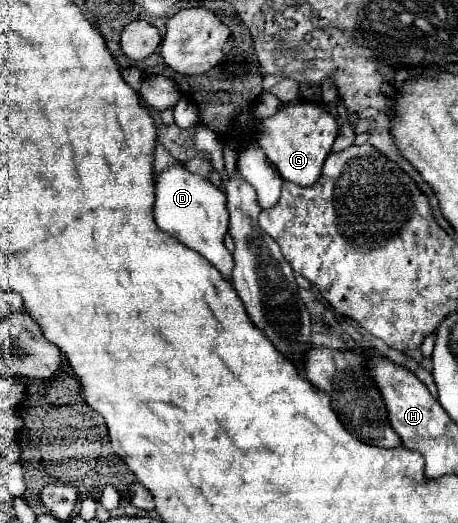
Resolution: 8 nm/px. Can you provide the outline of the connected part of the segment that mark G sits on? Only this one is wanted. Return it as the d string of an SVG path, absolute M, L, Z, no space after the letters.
M294 102L282 106L274 116L264 118L258 128L258 144L280 176L298 186L312 186L322 172L322 164L338 136L338 124L330 112L314 102Z

